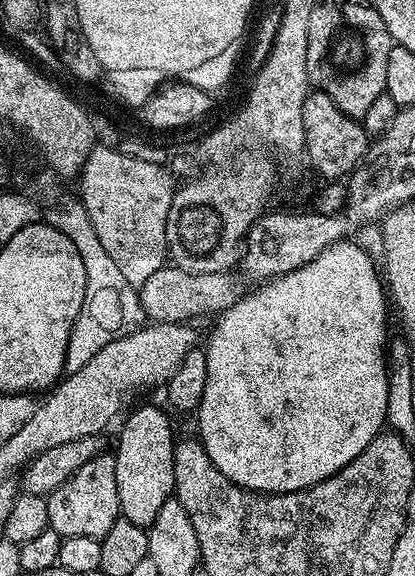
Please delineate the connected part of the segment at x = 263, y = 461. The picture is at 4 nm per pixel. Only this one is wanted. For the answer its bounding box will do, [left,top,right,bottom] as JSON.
[196,239,390,493]

